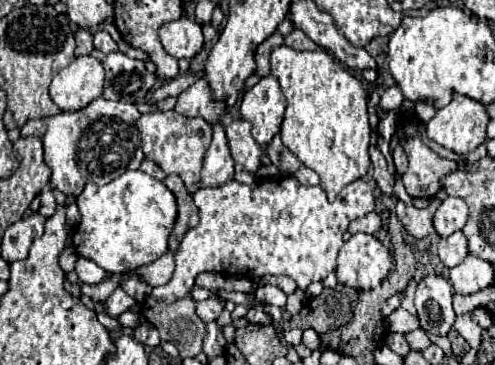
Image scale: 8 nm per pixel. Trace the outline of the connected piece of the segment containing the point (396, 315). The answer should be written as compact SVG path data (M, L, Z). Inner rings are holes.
M398 308L396 312L392 312L386 320L388 320L388 326L390 326L392 332L402 332L402 334L406 334L406 332L412 332L412 330L418 328L416 316L412 316L410 312L406 312L404 308Z

